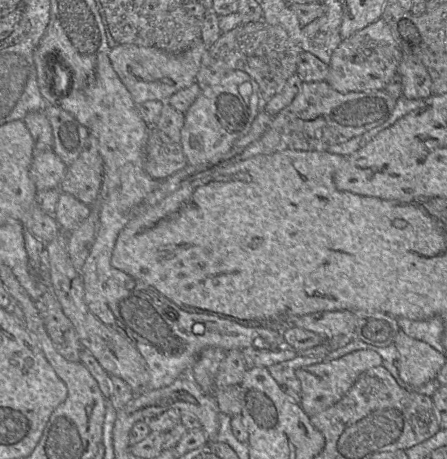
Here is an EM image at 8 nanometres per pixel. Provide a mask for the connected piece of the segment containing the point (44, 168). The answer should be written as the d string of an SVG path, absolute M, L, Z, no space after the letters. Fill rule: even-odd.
M51 149L35 153L29 175L37 192L58 188L64 179L68 166Z

